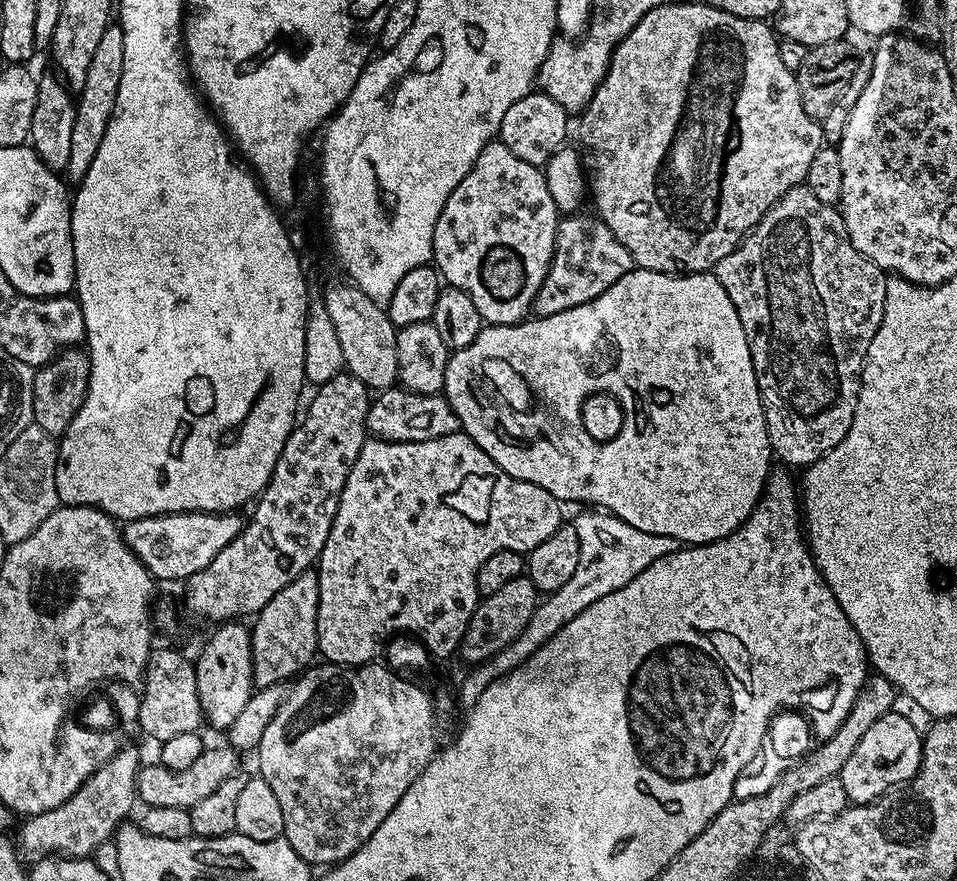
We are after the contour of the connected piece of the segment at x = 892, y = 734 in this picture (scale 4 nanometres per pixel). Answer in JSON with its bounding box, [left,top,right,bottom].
[840,710,924,804]

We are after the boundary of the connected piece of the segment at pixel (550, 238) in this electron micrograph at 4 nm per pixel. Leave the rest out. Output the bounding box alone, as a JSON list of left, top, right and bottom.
[432,143,557,325]

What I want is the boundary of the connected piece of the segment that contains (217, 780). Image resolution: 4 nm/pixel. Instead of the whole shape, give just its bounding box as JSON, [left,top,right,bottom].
[136,746,241,810]

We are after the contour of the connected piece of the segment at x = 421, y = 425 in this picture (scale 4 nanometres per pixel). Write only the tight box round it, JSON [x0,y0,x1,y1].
[367,386,461,442]

